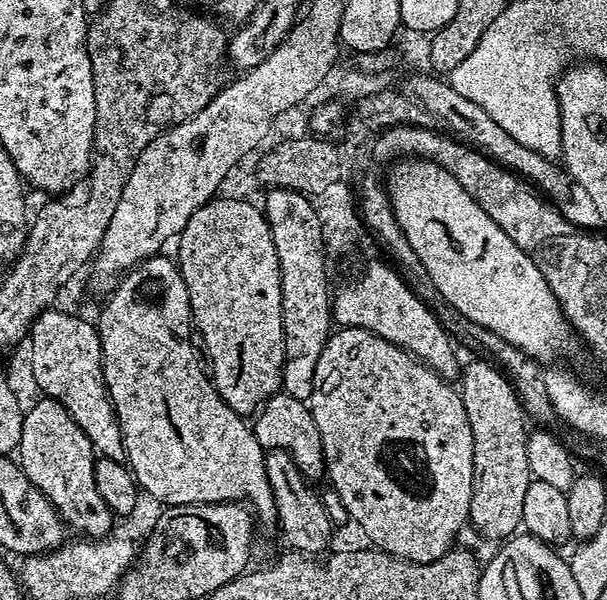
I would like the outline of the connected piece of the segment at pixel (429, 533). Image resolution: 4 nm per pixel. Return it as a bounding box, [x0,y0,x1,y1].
[307,327,474,563]

